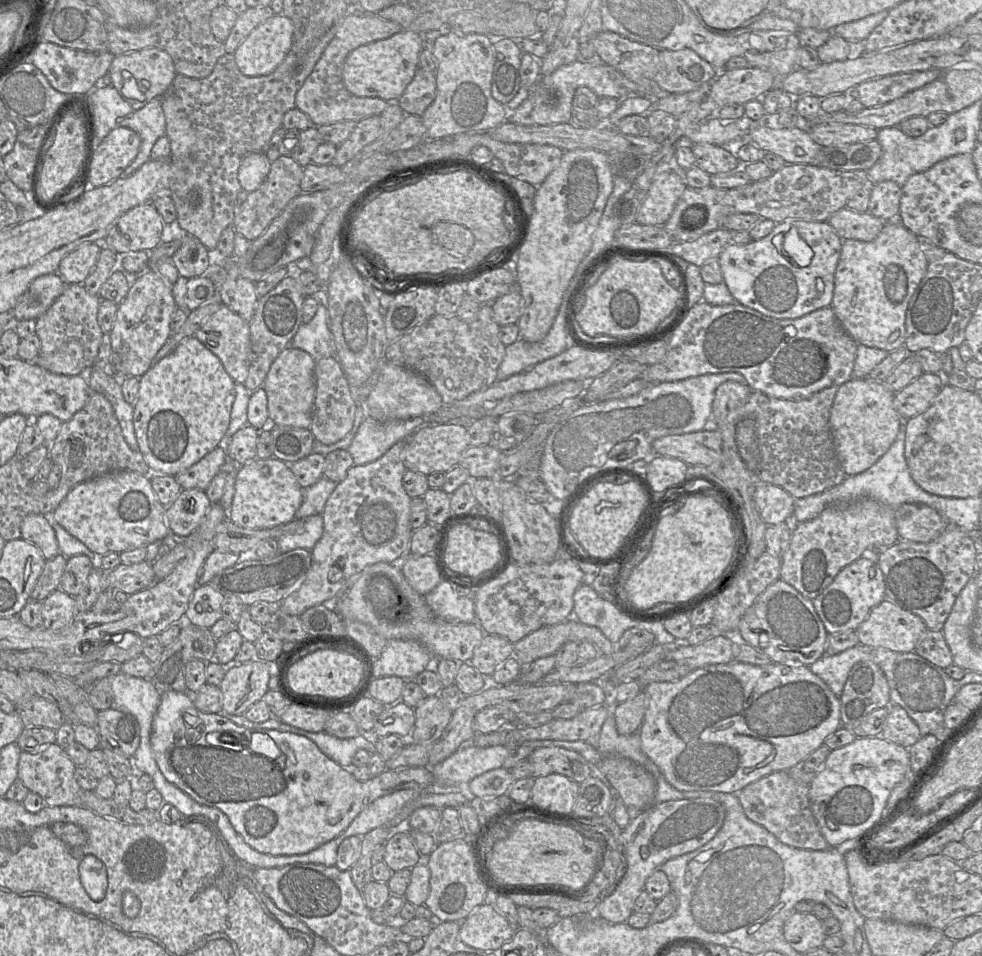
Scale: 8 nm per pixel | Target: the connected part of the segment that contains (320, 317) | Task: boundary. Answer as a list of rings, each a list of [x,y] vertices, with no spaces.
[[[322,287],[313,295],[318,301],[318,309],[312,320],[302,323],[290,346],[309,353],[315,361],[335,356],[335,345],[328,327],[327,291]]]

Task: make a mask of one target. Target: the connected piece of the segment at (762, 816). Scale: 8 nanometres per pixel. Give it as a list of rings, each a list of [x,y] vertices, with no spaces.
[[[787,771],[771,773],[738,792],[745,815],[772,833],[780,842],[798,849],[822,851],[830,848],[812,813],[809,785],[795,781]]]

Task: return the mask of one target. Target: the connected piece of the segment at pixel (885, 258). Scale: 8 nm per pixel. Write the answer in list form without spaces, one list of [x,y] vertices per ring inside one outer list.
[[[898,220],[886,221],[879,235],[870,242],[843,240],[831,304],[841,326],[864,346],[887,352],[904,346],[908,304],[927,267],[928,260],[916,235]]]

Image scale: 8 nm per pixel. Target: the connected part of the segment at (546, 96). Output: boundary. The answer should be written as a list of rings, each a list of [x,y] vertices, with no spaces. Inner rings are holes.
[[[578,59],[558,67],[549,75],[541,76],[530,88],[528,97],[521,105],[514,111],[508,112],[506,121],[526,126],[570,123],[573,96],[576,89],[582,86],[591,89],[599,98],[611,97],[621,101],[627,95],[626,90],[610,77],[608,65],[598,59],[591,61]]]

